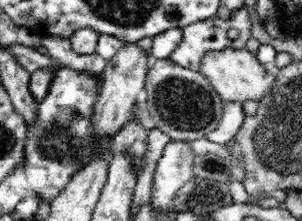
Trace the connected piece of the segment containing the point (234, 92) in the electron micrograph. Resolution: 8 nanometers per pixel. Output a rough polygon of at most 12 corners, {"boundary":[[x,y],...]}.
{"boundary":[[245,48],[208,51],[202,72],[226,101],[260,101],[274,83]]}

